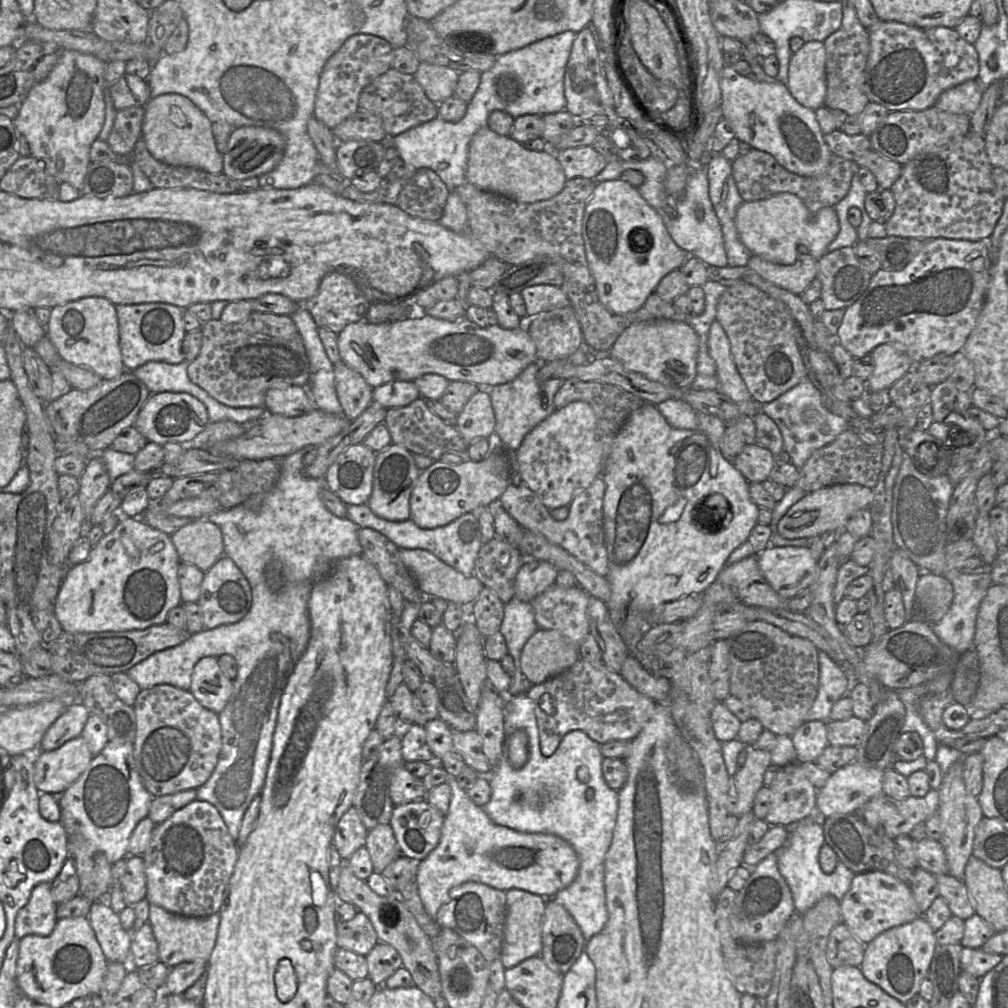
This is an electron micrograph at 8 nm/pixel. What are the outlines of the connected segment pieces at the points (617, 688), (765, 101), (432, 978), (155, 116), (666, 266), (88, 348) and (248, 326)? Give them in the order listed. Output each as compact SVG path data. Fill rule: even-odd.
M582 658L562 673L531 686L525 694L534 705L540 749L545 757L550 757L562 738L573 730L583 731L598 744L616 740L632 741L650 719L655 705L654 700L636 691L619 673L608 669L603 663L595 666Z
M726 65L721 74L720 89L722 116L732 125L738 140L771 154L789 172L813 177L827 170L832 152L824 140L815 111L799 104L786 85L775 79L772 82L754 82L738 74L732 65Z
M344 862L340 869L336 898L339 902L353 904L358 911L368 917L377 933L378 942L391 945L400 954L402 966L410 972L413 985L417 986L431 999L441 999L442 986L432 940L419 926L413 914L397 894L391 896L376 894L367 882L356 877L348 864Z
M167 93L150 98L145 105L141 137L151 155L162 163L194 167L211 174L223 171L223 154L217 148L212 122L182 94Z
M619 179L616 180L607 180L603 182L598 182L595 186L593 194L589 199L585 210L584 216L582 220L582 236L585 246L586 258L588 261L590 272L595 280L595 286L598 294L598 298L600 302L612 313L622 315L630 312L637 311L640 309L644 303L646 302L647 298L654 293L655 288L661 281L661 279L666 276L668 273L672 272L673 270L679 269L681 266L684 265L686 260L689 257L689 254L681 249L675 241L672 239L670 234L668 233L665 223L662 217L647 203L647 201L640 195L637 187L632 186L628 182ZM637 234L643 235L642 239L635 239Z
M87 297L51 308L46 335L61 359L96 373L102 380L115 379L125 370L119 344L116 305L103 297Z
M253 311L240 323L210 319L201 325L202 346L198 356L188 363L189 379L218 402L230 407L262 407L269 389L288 386L309 387L310 362L302 337L290 315Z

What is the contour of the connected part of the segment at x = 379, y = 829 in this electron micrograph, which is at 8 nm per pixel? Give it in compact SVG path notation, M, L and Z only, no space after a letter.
M381 824L367 833L365 847L368 850L374 871L381 873L401 855L390 824Z

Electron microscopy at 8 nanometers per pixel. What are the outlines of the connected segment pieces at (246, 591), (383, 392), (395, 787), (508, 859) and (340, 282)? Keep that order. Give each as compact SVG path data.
M222 556L204 573L197 601L202 614L204 628L213 629L221 625L240 621L249 611L251 602L252 592L250 584L230 558Z
M393 381L375 387L372 390L373 403L385 409L400 408L420 398L420 393L413 381Z
M403 765L395 770L390 784L394 806L426 798L427 793L422 780L408 772Z
M446 773L451 799L438 845L420 861L416 884L426 912L436 919L439 908L449 900L449 891L474 881L508 891L520 889L552 898L577 877L579 857L564 839L542 833L523 833L495 824L482 807L477 806L461 789L456 777Z
M332 271L326 274L316 294L302 303L309 311L318 328L326 328L337 335L349 324L363 321L371 305L357 284L347 275Z

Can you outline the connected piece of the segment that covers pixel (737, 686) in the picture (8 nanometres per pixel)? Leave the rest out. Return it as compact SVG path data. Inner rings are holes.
M763 620L748 622L743 628L737 630L730 637L728 637L726 642L729 651L730 694L749 706L752 712L752 718L759 720L765 730L769 730L776 735L792 736L796 729L798 729L805 722L805 716L817 696L819 682L818 648L810 640L792 635L785 630Z

